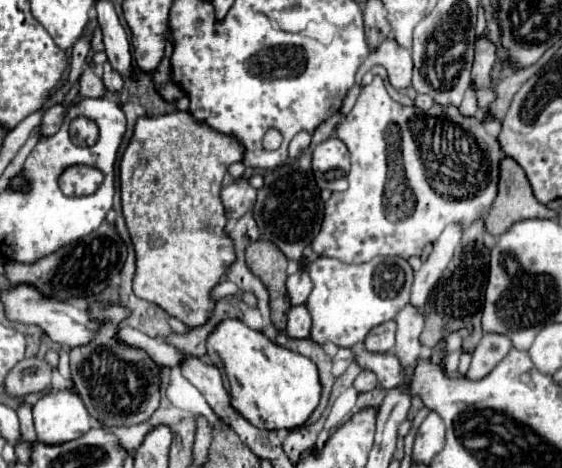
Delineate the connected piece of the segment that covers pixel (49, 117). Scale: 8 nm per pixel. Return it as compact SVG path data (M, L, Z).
M55 105L51 107L45 115L43 115L43 121L41 121L41 127L43 127L43 135L53 135L59 131L61 123L63 123L63 115L65 115L65 109L61 105Z

